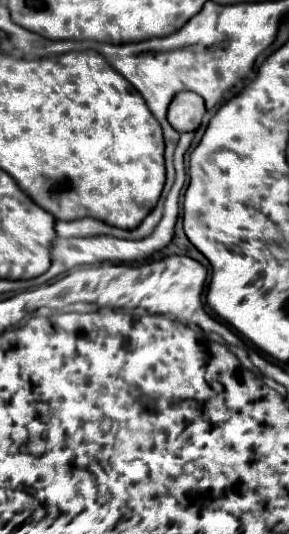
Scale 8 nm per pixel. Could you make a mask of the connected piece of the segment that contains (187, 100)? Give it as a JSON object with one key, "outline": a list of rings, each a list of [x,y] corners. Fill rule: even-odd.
{"outline":[[[183,91],[173,97],[167,109],[167,121],[171,127],[179,133],[183,131],[195,131],[201,125],[201,119],[205,115],[205,103],[199,95]]]}

